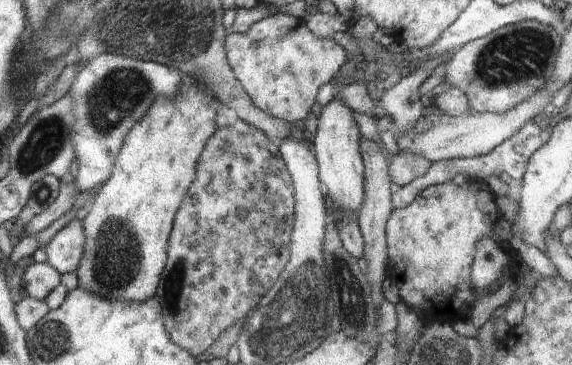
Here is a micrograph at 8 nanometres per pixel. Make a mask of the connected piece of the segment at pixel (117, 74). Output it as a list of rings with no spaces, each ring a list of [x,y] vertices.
[[[104,54],[88,61],[74,79],[68,94],[75,99],[76,127],[73,147],[78,171],[74,181],[80,192],[98,187],[111,177],[118,153],[132,126],[150,109],[156,98],[172,98],[186,79],[164,64],[137,60],[124,54]]]

